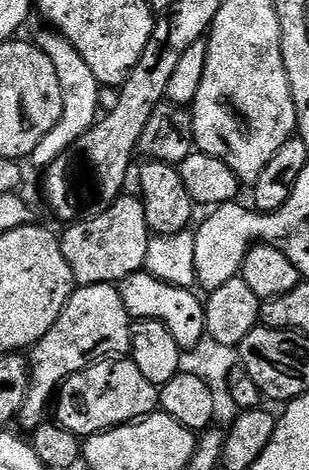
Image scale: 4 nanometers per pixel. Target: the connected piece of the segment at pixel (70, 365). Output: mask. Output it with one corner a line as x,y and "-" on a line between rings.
111,283
102,285
90,285
89,287
77,286
72,296
66,301
58,321
50,325
50,333
42,337
30,351
30,362
28,365
28,392
24,398
24,404
20,407
18,423
25,427
25,432
31,433
40,423
45,422
47,413
50,411
50,404
54,396
59,392
64,380
74,373
86,369
92,363
98,363
109,357
124,357
130,352
130,333
134,320
128,314
126,305
120,296
119,286

